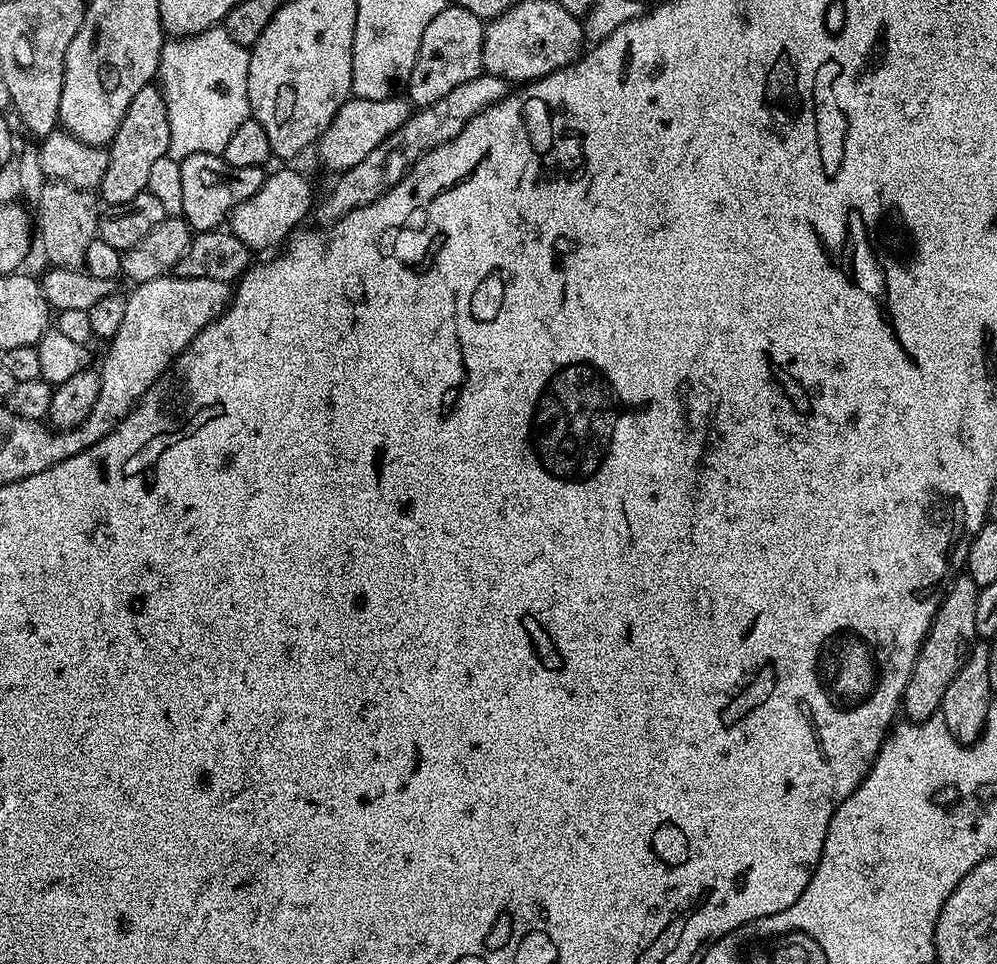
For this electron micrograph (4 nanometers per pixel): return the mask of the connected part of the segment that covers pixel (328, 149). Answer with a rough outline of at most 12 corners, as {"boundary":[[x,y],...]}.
{"boundary":[[349,97],[318,141],[332,174],[400,129],[411,103]]}

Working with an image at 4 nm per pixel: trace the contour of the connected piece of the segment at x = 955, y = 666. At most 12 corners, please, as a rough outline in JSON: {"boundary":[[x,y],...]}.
{"boundary":[[966,574],[941,595],[902,712],[937,715],[968,661],[981,588]]}

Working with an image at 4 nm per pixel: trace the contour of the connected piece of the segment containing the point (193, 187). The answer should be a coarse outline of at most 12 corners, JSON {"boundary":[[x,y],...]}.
{"boundary":[[214,152],[180,161],[183,217],[221,227],[258,194],[263,167]]}

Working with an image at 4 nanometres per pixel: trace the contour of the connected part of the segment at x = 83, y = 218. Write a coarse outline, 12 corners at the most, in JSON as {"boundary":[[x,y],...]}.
{"boundary":[[45,183],[34,228],[53,268],[83,269],[101,205]]}

